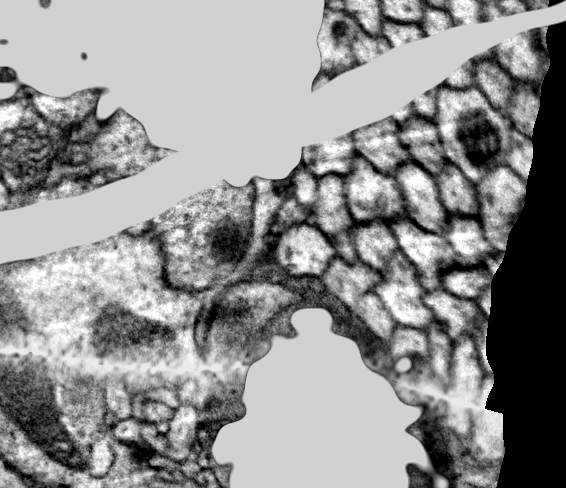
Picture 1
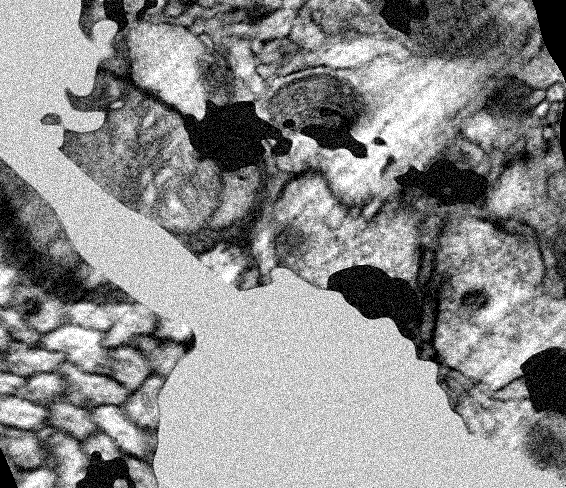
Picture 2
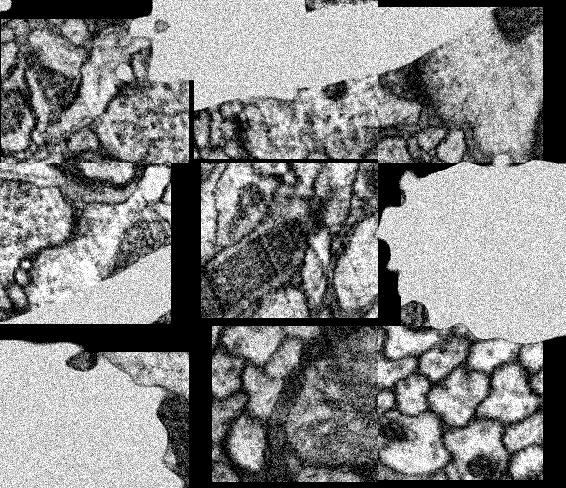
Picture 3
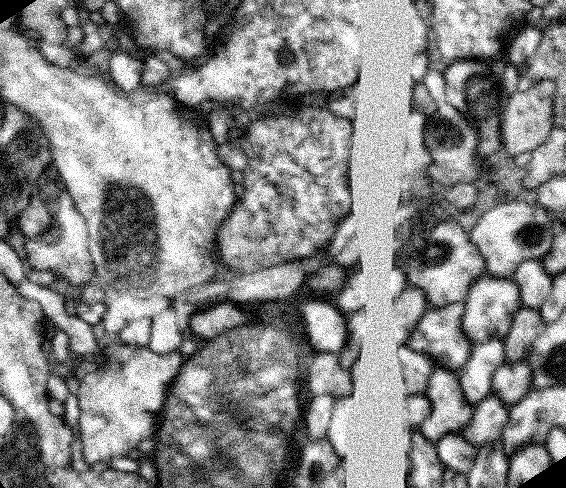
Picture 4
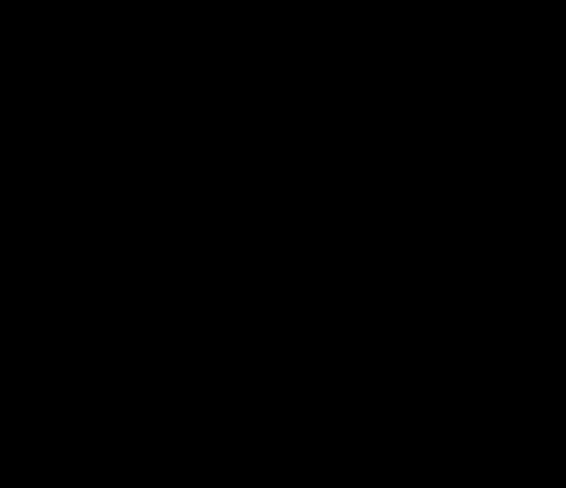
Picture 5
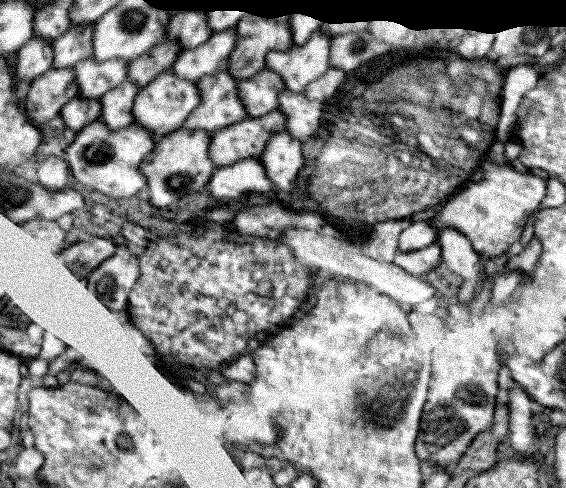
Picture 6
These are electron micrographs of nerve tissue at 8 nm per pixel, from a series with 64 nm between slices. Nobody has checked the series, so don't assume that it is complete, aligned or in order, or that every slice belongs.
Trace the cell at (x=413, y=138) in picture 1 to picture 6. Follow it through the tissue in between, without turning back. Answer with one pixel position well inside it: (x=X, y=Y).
(x=159, y=59)

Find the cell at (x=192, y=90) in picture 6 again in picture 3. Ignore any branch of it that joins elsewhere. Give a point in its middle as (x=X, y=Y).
(x=455, y=403)

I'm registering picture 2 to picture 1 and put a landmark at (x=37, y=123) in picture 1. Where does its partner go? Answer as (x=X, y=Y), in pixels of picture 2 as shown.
(x=477, y=211)

